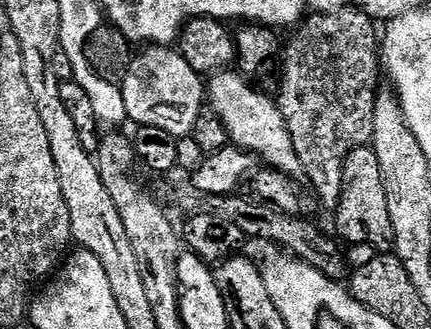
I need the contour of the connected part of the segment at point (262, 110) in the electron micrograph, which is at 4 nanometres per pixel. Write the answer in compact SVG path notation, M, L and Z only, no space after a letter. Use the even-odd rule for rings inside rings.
M239 71L215 74L206 85L206 101L216 113L217 119L228 132L228 141L237 149L243 149L253 158L264 160L269 169L276 169L287 178L301 176L300 160L294 151L290 131L284 126L284 111L275 100L255 89L253 82Z

